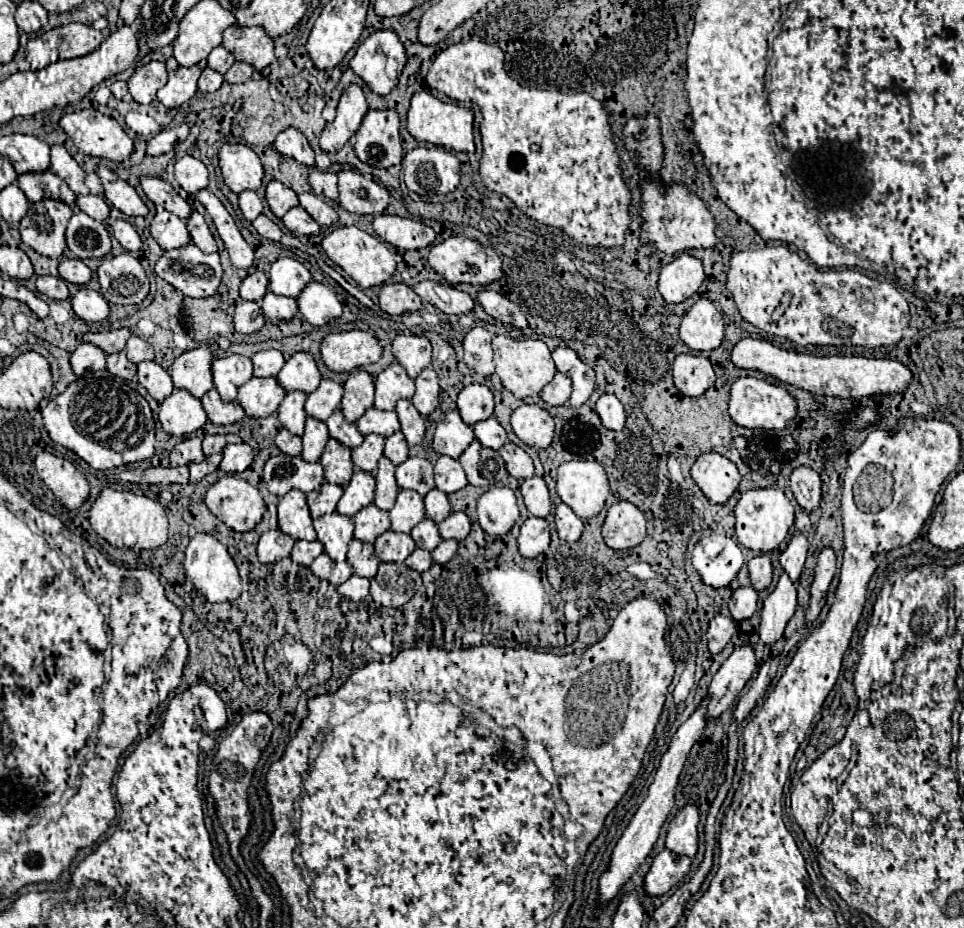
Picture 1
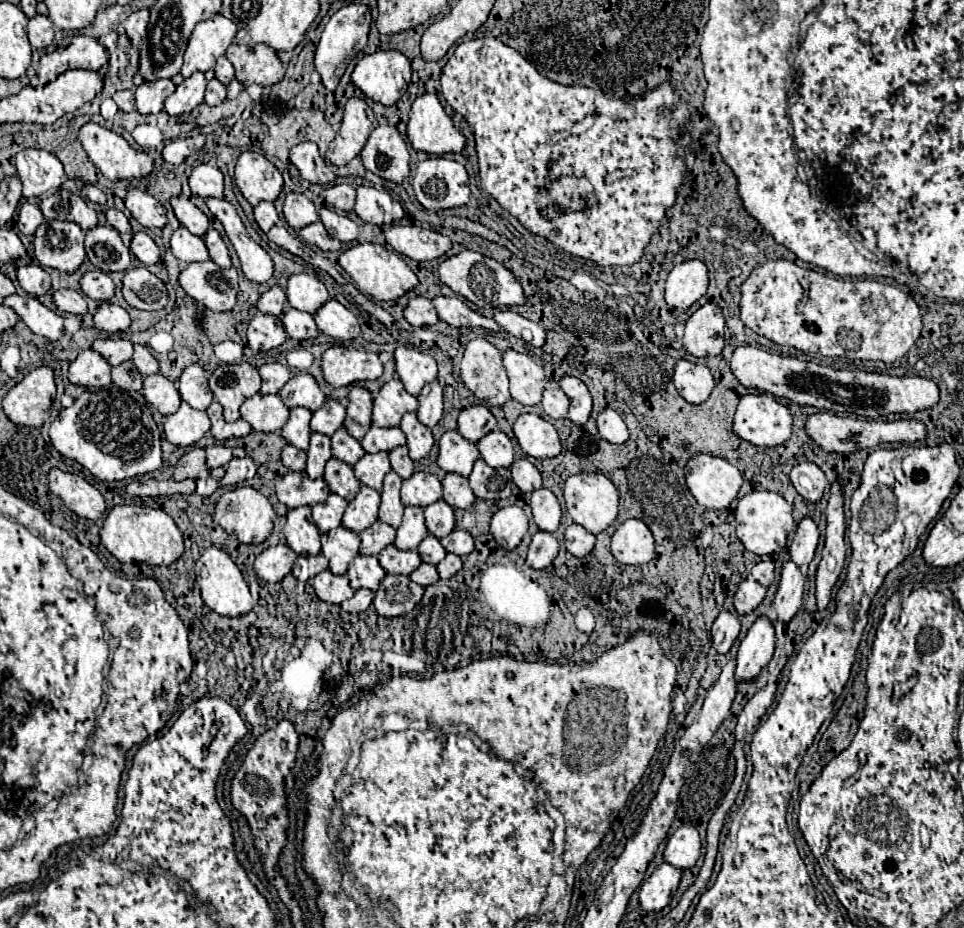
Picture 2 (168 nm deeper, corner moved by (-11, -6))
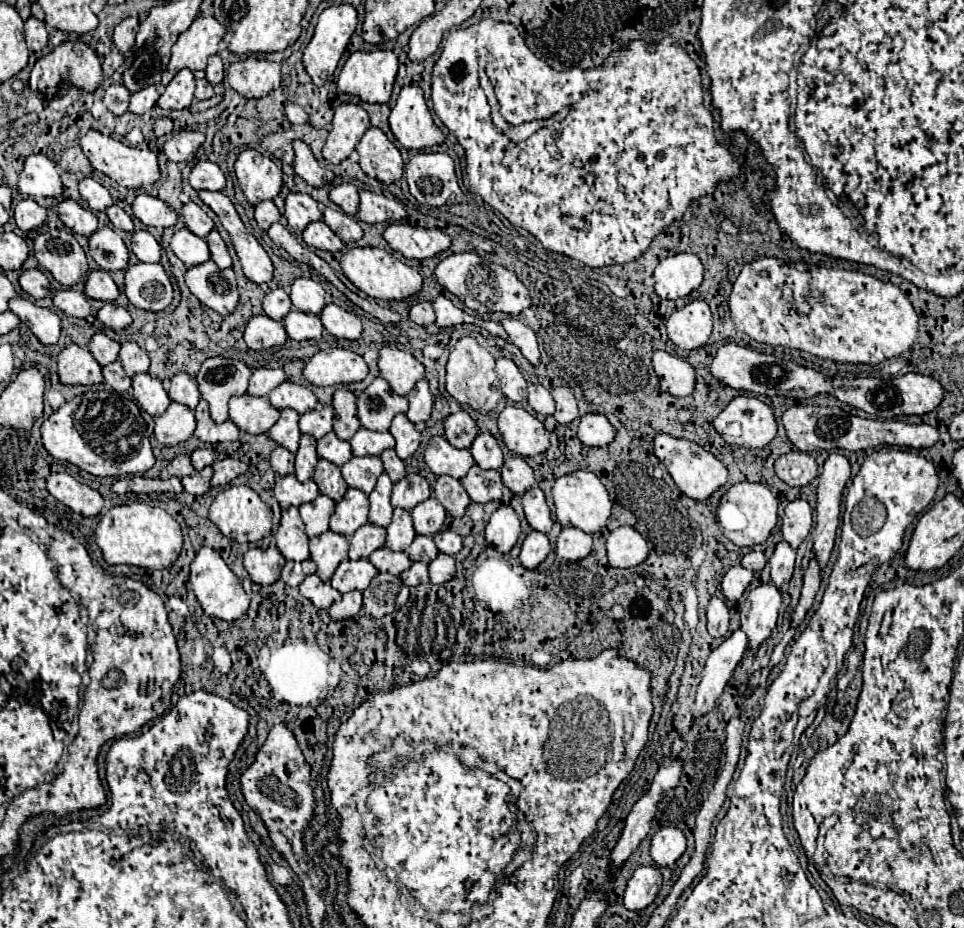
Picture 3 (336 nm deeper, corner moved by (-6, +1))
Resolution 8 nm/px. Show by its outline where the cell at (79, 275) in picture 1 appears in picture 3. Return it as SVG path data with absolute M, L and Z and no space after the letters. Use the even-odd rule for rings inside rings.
M90 271L86 277L84 293L90 299L100 299L100 301L114 301L118 297L118 287L112 281L108 271Z

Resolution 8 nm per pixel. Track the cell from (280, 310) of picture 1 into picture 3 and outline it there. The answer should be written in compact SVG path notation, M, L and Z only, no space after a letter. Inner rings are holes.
M290 309L290 313L284 317L284 327L290 339L304 341L304 339L320 339L322 335L322 323L318 315L302 313L298 309Z

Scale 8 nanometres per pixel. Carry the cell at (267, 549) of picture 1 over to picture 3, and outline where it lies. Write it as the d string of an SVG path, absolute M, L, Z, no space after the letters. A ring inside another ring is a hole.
M270 545L266 549L254 547L244 553L244 567L250 573L252 581L258 585L274 583L280 577L284 563L286 563L286 559L276 549L276 545Z

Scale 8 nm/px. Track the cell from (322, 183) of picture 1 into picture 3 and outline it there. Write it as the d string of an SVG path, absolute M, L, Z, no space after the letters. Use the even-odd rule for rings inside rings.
M340 183L330 189L330 201L336 203L344 213L358 213L358 187L354 183Z

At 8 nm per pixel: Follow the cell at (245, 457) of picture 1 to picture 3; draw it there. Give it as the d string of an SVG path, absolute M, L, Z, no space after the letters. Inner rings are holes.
M226 457L226 459L222 459L222 461L216 461L216 463L212 465L212 469L214 469L214 477L212 477L210 485L212 485L212 487L224 487L224 485L228 485L232 479L236 479L238 475L242 475L242 473L248 469L248 465L242 463L240 459Z

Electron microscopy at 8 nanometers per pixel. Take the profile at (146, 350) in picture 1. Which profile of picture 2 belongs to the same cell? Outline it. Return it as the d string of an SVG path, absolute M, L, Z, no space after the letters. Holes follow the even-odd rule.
M137 344L135 346L135 354L131 358L131 362L135 364L135 368L141 372L141 376L149 376L149 374L157 374L159 372L159 362L155 360L155 356L151 354L151 350L147 346Z

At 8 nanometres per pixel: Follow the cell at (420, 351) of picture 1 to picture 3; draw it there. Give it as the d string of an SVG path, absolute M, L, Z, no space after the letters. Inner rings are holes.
M396 347L380 349L378 367L380 375L398 395L408 395L408 391L424 377L424 365L412 353Z

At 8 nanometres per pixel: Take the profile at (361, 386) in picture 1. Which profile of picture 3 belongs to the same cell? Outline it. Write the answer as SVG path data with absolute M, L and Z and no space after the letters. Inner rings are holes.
M338 389L334 393L334 433L344 439L350 441L356 431L360 429L360 421L358 421L358 413L356 413L356 395L348 389Z

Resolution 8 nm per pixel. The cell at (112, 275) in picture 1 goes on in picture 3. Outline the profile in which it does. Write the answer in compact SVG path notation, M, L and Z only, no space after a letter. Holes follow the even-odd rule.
M136 263L128 267L124 293L134 307L146 311L162 311L172 301L172 285L160 263Z

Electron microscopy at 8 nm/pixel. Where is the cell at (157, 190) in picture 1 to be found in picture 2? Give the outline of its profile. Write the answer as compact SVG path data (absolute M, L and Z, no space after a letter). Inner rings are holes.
M177 196L171 200L171 206L173 206L173 212L175 216L179 218L179 222L195 236L205 236L211 222L209 218L189 200L189 198L183 198L183 196Z

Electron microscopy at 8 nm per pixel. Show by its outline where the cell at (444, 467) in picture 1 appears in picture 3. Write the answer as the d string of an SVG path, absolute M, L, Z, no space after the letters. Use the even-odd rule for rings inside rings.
M440 475L434 487L434 497L444 505L444 509L452 515L452 517L462 517L462 513L466 511L470 497L466 493L466 489L462 487L462 483L450 475Z

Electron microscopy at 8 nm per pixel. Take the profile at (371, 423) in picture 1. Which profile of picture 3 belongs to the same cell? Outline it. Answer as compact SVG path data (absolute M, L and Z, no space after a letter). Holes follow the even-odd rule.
M362 427L350 439L350 445L354 455L380 455L384 449L394 447L394 437L390 431L370 431Z

